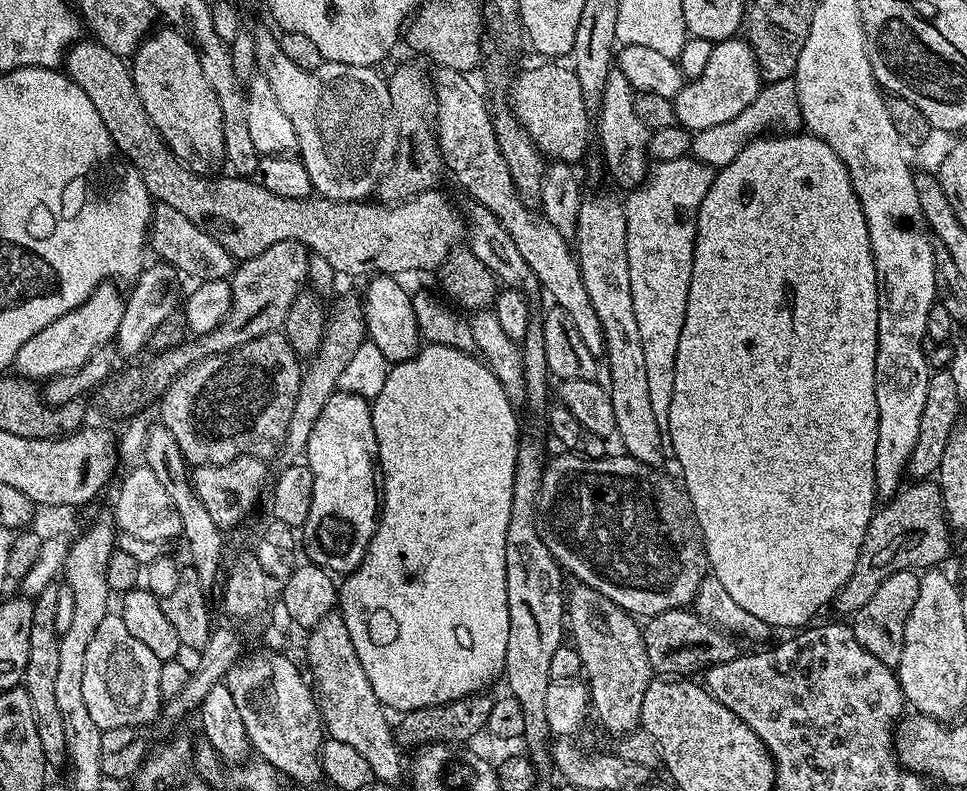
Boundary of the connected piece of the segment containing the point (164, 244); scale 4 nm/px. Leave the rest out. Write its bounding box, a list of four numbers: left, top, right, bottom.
[148,203,234,281]

